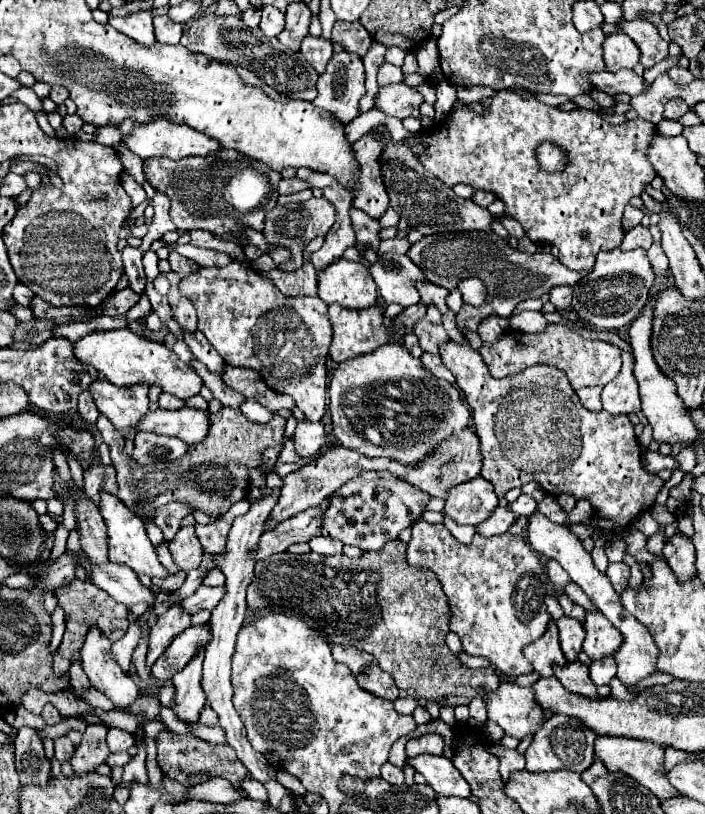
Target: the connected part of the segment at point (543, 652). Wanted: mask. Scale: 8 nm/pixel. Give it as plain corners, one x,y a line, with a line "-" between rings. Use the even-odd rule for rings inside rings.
551,620
547,634
543,634
543,638
539,638
531,646
527,646
527,650
523,650
523,654
525,654
525,658
529,658
535,672
543,678
553,676
553,666
565,666
567,664
567,660
563,658
563,652
559,648
555,620

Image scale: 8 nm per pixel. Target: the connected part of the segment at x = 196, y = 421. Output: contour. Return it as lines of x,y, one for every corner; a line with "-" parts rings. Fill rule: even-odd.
183,406
179,410
155,410
139,422
139,430
175,436
183,442
197,444
207,438
211,428
211,412

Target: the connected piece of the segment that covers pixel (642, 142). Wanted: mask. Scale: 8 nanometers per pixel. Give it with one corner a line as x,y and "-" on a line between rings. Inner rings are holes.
499,90
483,114
471,110
465,102
453,106
445,122
429,132
419,132
413,138
405,138
407,146
419,158
425,174
439,178
445,186
453,188
455,184
469,184
477,190
495,192
505,202
505,214
519,220
527,236
533,242
549,242
559,248
559,262
571,270
589,270
595,262
595,254
601,250
615,250
623,240
623,208
633,196
641,196
643,186
651,182
657,174
645,158
647,142
655,126
647,120
635,118
623,124
607,124
591,110
571,110
563,112
559,108
539,102
533,94
525,90
-
551,140
565,144
569,154
569,166
565,172
547,174
539,170
533,158
533,146
-
587,232
587,238
581,234

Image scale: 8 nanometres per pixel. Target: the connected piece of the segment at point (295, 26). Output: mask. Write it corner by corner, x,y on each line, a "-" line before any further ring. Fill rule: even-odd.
295,2
287,6
287,24
283,28
283,34
279,34
277,38
289,50
299,50
301,40
309,34
309,20
311,20
311,10
307,8
305,2

